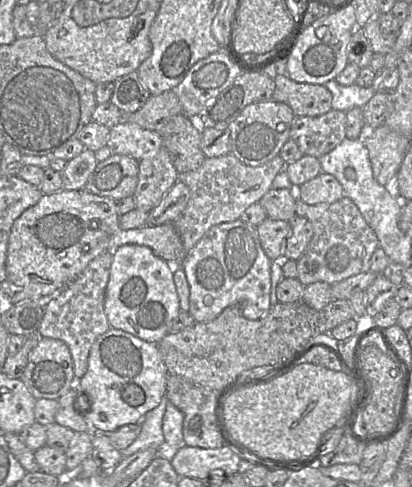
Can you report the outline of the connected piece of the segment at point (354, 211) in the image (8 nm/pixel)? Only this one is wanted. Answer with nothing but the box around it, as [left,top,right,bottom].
[295,197,379,286]

